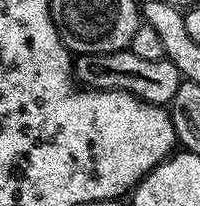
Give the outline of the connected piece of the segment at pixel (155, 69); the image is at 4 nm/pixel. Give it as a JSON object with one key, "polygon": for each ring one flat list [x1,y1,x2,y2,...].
{"polygon":[[130,48,117,52,105,52,104,54,81,54,74,59,73,73,84,87,93,90,124,90,143,102,151,102,154,106,166,107,177,96,177,88,181,81,179,69,169,61,167,57,161,60,144,60,142,56,133,56]]}

